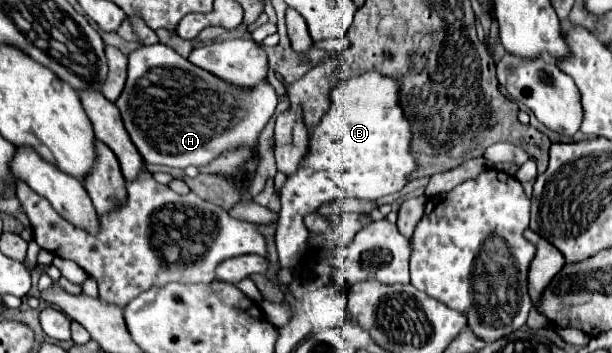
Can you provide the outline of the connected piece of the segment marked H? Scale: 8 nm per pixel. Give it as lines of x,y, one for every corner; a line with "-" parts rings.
161,42
129,54
127,84
117,98
125,128
147,164
171,168
207,166
215,156
235,148
251,148
275,112
275,88
263,80
255,88
239,88
191,64

